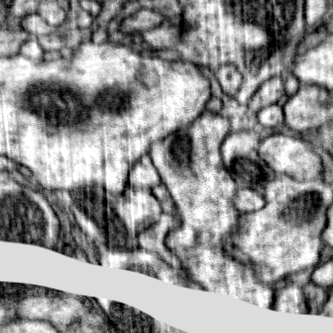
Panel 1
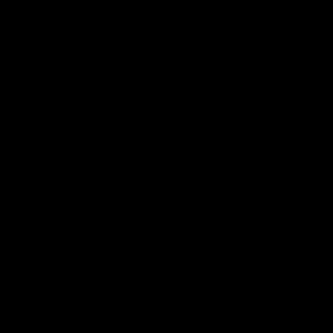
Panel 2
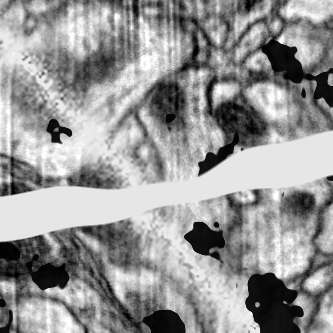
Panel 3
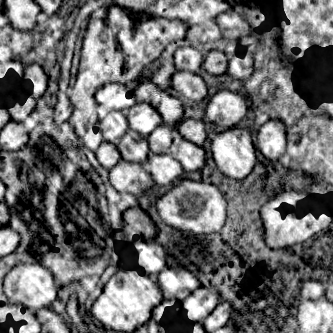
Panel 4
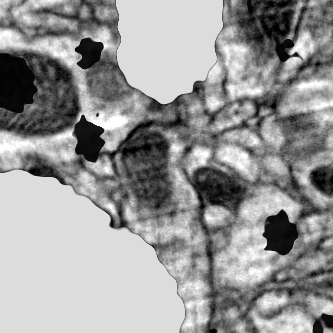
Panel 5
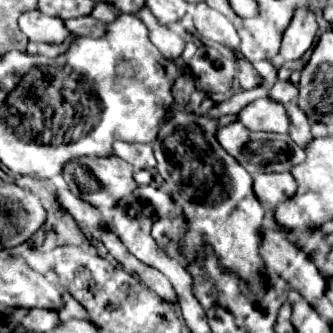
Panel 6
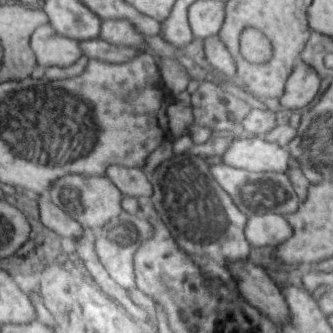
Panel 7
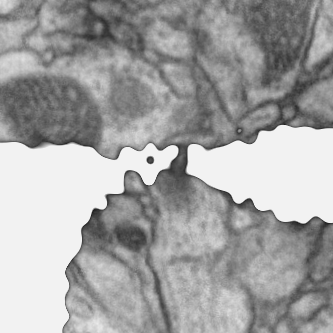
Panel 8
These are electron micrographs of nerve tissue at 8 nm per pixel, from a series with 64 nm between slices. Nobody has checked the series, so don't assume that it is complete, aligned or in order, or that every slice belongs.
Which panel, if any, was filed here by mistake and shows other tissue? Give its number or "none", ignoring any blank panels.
4

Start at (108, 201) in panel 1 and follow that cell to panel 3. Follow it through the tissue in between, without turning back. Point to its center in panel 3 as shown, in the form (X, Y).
(120, 229)

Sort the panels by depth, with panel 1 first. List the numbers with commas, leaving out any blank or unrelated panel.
1, 3, 8, 5, 6, 7

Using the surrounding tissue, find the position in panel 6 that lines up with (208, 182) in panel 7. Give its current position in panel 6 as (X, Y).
(214, 146)

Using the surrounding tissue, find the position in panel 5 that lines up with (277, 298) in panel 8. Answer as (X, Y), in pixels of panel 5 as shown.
(239, 294)

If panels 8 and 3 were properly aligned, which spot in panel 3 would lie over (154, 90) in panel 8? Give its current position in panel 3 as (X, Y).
(141, 36)

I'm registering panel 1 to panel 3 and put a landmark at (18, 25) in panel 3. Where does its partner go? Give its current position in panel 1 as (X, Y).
(35, 56)

